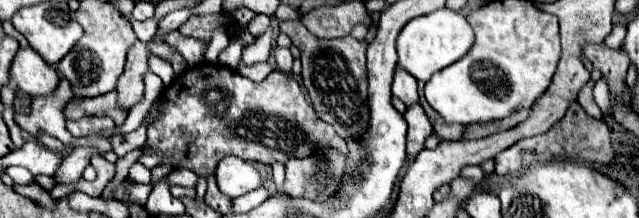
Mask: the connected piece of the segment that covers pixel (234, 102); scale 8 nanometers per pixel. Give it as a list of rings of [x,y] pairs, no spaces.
[[[201,63],[173,79],[161,95],[159,111],[161,115],[147,129],[143,151],[163,155],[165,165],[191,169],[199,177],[211,175],[217,161],[227,155],[271,165],[329,147],[347,153],[345,141],[317,117],[299,83],[281,71],[273,71],[261,83],[255,83],[225,65]]]

